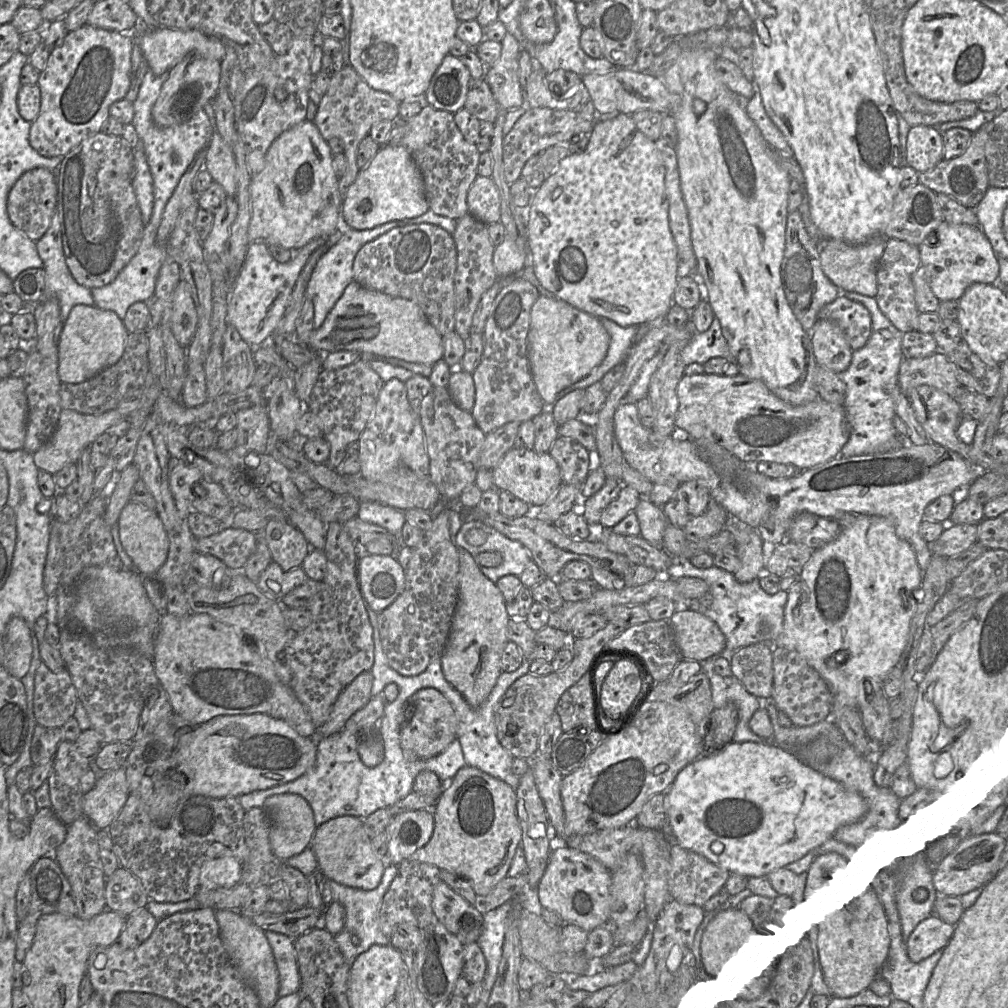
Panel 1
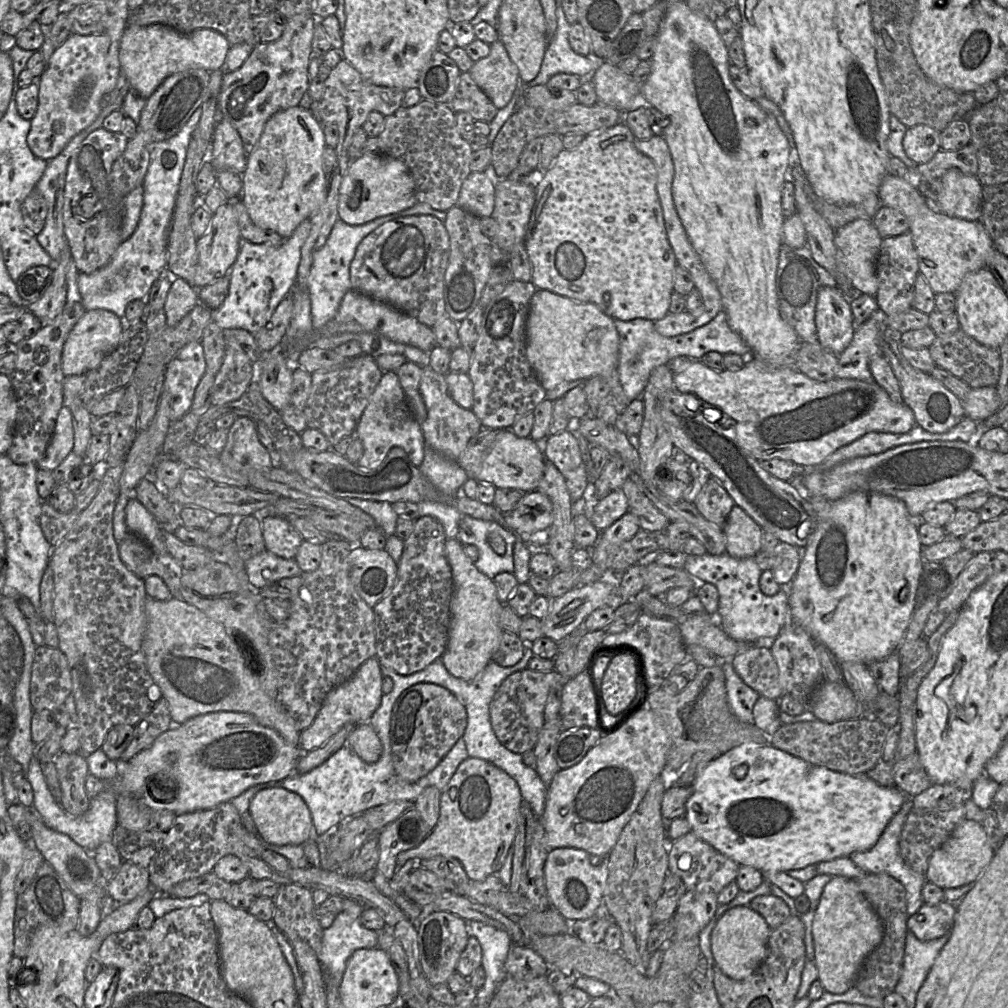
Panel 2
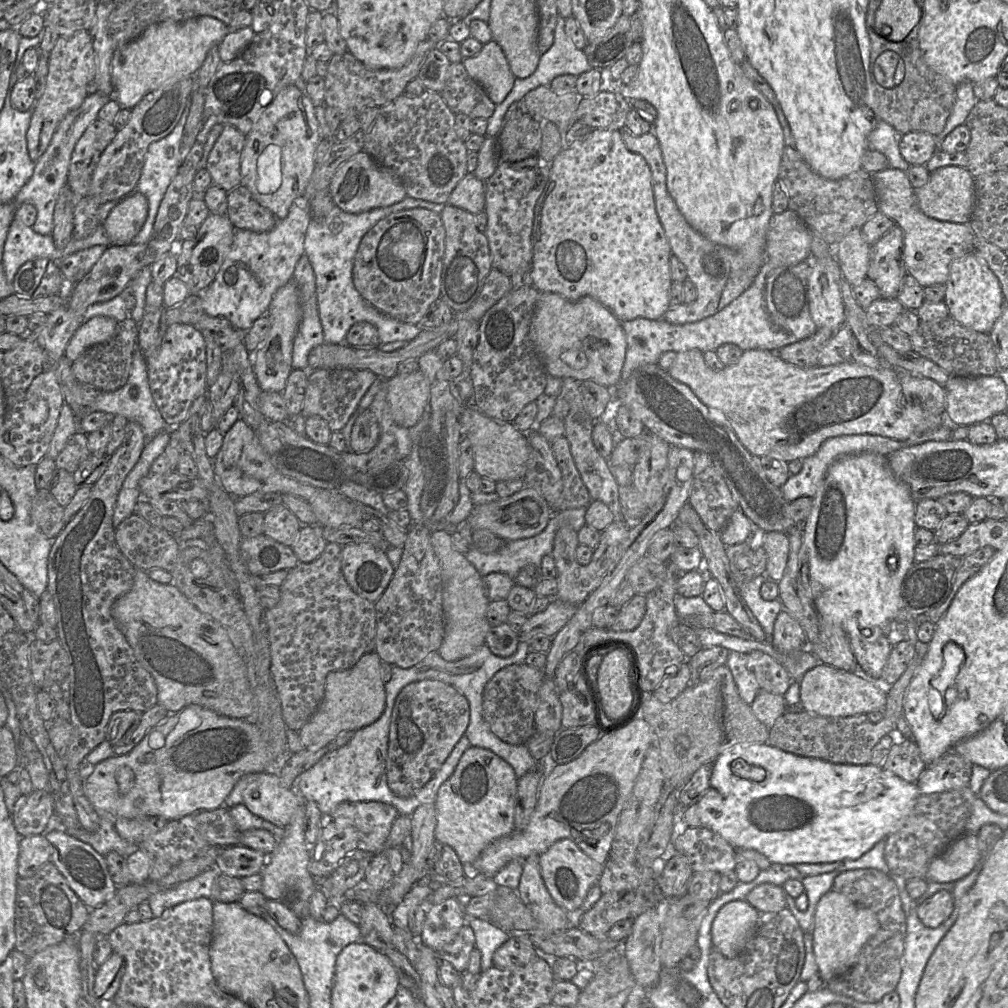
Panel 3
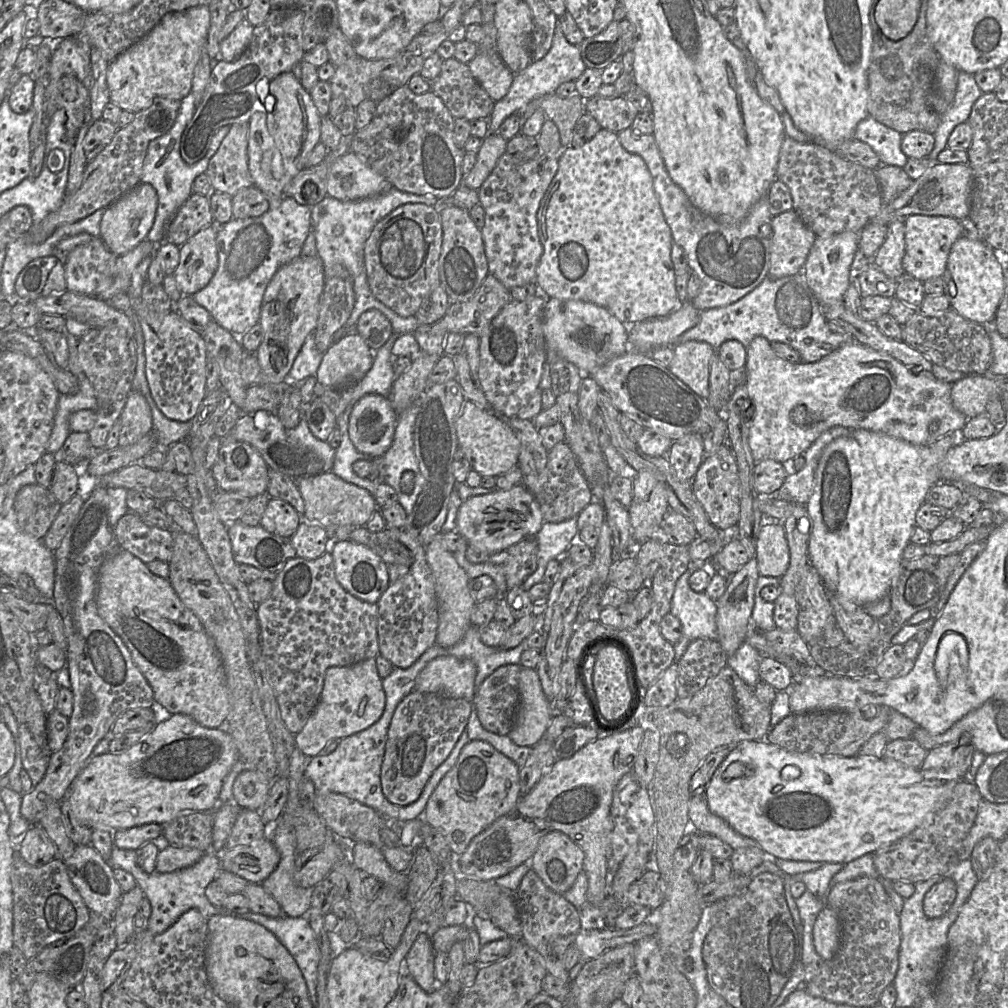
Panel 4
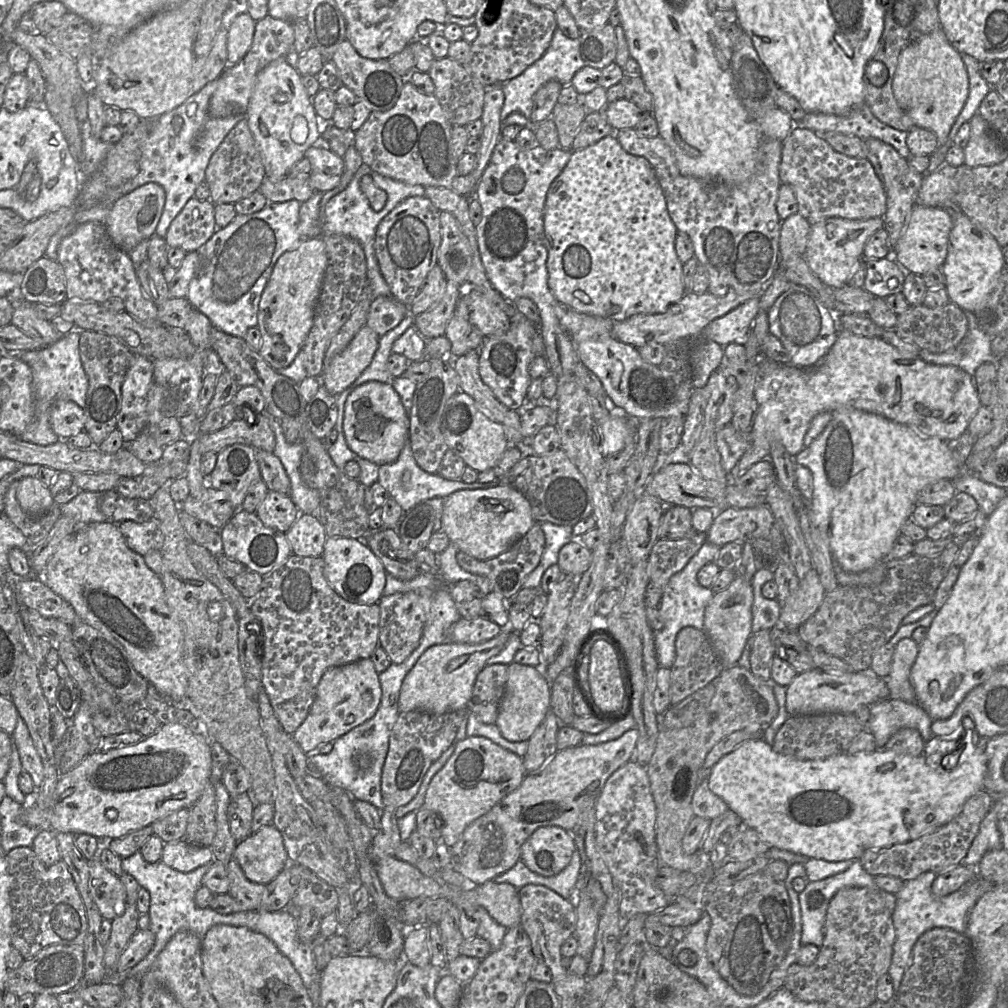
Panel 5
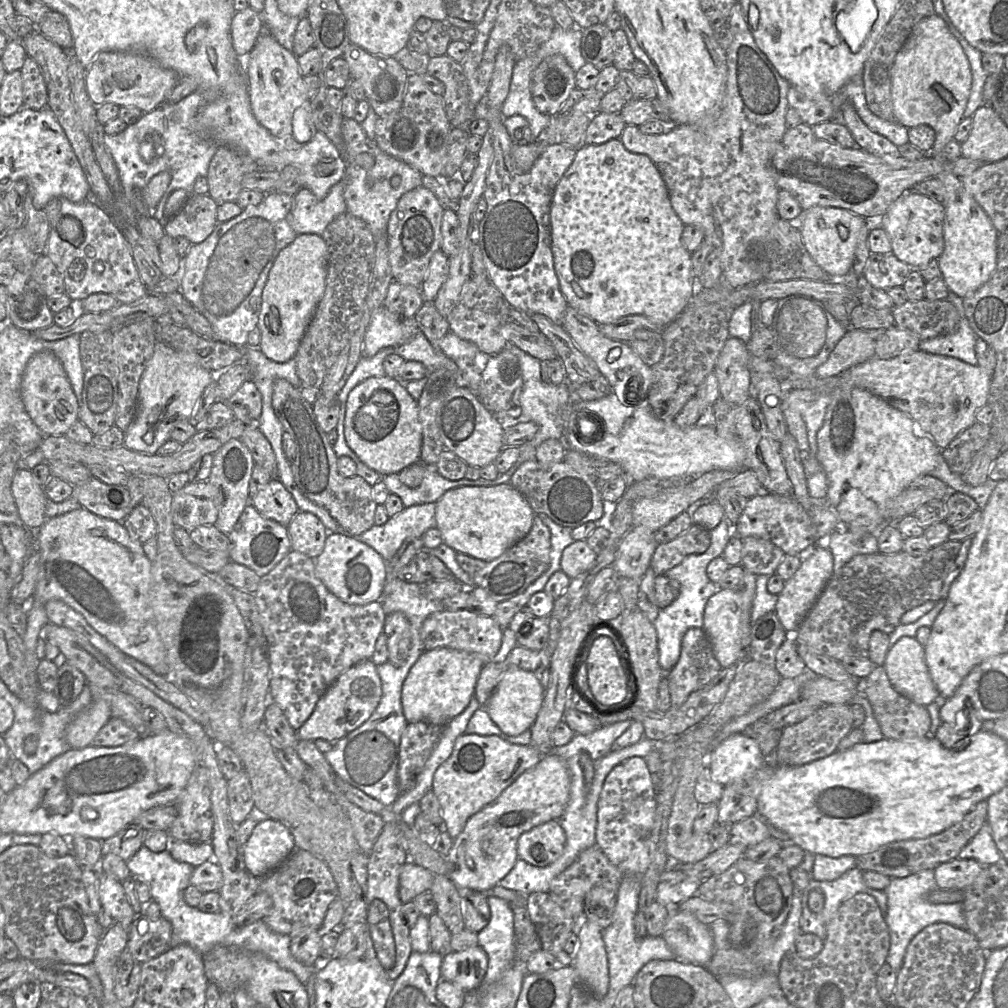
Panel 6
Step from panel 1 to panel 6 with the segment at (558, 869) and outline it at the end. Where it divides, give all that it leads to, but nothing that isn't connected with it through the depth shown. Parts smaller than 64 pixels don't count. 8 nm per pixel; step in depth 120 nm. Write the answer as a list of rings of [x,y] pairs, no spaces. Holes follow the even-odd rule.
[[[550,820],[524,832],[518,839],[518,857],[527,863],[546,867],[563,853],[566,834],[558,820]]]

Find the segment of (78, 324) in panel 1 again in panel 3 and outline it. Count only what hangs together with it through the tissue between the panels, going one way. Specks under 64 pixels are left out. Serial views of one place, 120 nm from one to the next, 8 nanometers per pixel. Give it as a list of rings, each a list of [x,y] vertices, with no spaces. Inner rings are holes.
[[[96,316],[84,322],[70,339],[65,356],[72,363],[89,347],[109,340],[117,323],[106,316]]]

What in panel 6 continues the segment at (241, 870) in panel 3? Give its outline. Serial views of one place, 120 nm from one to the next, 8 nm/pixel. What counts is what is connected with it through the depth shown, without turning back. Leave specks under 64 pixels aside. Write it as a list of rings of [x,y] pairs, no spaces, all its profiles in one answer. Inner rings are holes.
[[[261,818],[243,847],[246,869],[262,879],[295,850],[294,838],[283,823]]]

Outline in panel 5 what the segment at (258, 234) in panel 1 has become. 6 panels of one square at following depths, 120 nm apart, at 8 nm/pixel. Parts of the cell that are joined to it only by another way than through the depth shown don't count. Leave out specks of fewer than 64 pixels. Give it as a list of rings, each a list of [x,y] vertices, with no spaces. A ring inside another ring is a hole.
[[[285,57],[275,59],[258,73],[249,99],[245,119],[260,154],[265,178],[272,182],[287,175],[290,168],[304,157],[304,153],[309,147],[321,143],[319,125],[322,126],[323,123],[316,115],[312,99],[302,84],[301,76],[296,68],[287,63]]]

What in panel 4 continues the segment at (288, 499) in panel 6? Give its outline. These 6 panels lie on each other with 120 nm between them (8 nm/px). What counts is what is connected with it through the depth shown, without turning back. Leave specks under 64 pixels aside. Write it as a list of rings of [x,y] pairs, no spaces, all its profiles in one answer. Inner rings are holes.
[[[270,497],[260,525],[270,533],[291,538],[296,532],[302,517],[290,503]]]

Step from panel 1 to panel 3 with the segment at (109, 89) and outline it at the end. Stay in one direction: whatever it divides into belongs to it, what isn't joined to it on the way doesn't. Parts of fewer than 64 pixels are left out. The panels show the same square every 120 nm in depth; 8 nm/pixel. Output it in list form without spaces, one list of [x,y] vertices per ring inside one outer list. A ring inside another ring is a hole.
[[[81,30],[70,36],[60,36],[50,53],[48,67],[45,88],[32,109],[32,119],[26,136],[29,155],[34,162],[37,162],[47,150],[64,117],[70,111],[79,108],[88,95],[88,85],[96,74],[94,49],[89,31]]]

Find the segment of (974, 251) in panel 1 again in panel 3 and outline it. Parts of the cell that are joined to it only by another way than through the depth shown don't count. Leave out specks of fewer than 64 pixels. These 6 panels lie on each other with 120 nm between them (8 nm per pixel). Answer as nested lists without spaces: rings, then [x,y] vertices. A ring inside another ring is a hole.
[[[889,167],[872,173],[878,208],[898,225],[904,236],[903,260],[908,274],[924,288],[933,284],[945,284],[951,263],[971,252],[974,236],[969,222],[955,223],[938,220],[924,214],[918,207],[914,188],[907,173]]]

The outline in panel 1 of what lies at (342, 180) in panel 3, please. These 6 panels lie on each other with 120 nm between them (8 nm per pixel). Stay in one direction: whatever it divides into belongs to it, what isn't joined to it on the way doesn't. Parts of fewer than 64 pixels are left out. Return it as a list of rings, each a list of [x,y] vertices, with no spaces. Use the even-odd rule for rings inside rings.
[[[382,145],[348,188],[341,206],[341,222],[351,229],[366,230],[393,220],[421,216],[428,209],[422,175],[408,150],[402,145]]]

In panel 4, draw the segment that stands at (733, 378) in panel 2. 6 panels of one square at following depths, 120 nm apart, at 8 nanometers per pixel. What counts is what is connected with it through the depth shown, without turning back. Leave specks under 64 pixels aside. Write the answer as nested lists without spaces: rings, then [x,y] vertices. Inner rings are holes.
[[[756,336],[747,347],[744,369],[746,375],[745,385],[753,405],[753,416],[749,427],[748,442],[755,463],[763,459],[773,459],[781,463],[794,459],[804,453],[823,432],[836,426],[849,429],[867,429],[905,440],[914,445],[929,445],[948,433],[960,433],[968,419],[963,413],[956,410],[952,404],[951,383],[936,378],[932,371],[921,370],[918,374],[915,374],[895,358],[864,346],[854,340],[847,342],[817,362],[792,363],[778,356],[771,347],[771,343],[765,337]],[[687,341],[672,346],[674,356],[668,369],[698,396],[709,396],[710,361],[717,353],[710,344]]]

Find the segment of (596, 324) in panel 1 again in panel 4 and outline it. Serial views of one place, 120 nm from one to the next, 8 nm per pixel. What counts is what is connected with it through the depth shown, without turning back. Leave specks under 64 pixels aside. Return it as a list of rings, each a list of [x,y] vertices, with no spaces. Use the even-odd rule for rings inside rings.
[[[547,298],[543,309],[543,334],[547,349],[556,351],[562,358],[575,364],[584,375],[591,373],[630,348],[627,326],[604,307],[582,300]]]

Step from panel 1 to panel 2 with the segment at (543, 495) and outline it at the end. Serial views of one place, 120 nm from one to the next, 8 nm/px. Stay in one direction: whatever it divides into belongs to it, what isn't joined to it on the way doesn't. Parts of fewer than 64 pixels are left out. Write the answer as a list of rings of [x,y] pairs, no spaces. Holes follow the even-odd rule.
[[[510,429],[499,430],[476,480],[489,482],[496,488],[509,488],[522,493],[536,490],[545,467],[541,444],[542,442],[536,442],[530,436],[518,437]]]

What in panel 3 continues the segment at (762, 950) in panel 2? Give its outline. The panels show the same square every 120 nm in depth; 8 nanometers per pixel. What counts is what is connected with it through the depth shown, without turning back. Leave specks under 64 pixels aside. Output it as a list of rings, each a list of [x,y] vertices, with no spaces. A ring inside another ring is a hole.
[[[746,899],[723,905],[711,927],[713,946],[728,958],[740,955],[758,926],[759,914]]]

